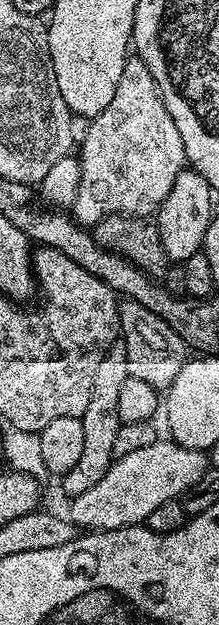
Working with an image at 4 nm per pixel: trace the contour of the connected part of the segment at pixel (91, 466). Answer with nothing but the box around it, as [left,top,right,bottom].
[60,340,131,499]

